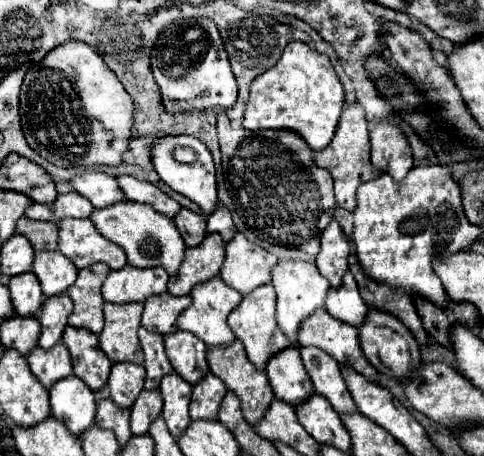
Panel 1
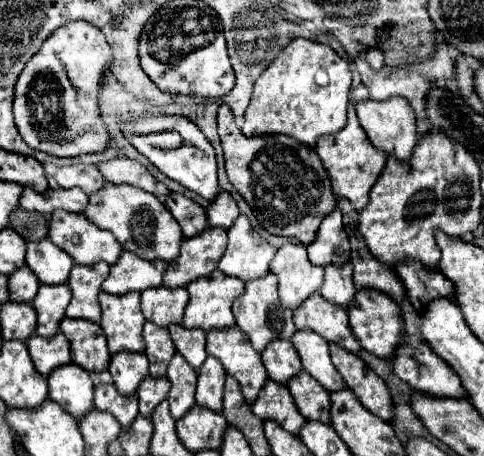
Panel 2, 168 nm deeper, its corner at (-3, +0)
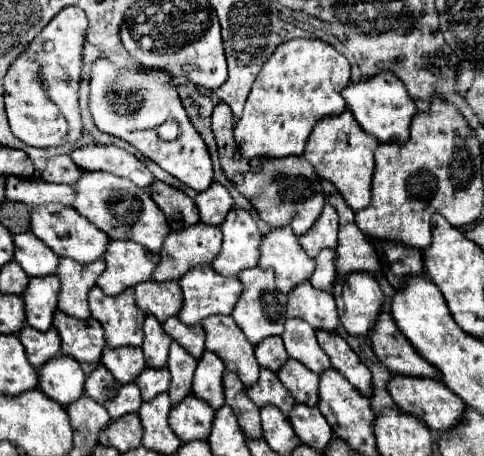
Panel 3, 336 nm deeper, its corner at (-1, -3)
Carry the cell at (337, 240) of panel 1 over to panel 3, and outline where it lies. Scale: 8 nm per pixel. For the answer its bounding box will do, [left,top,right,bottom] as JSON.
[300,203,338,257]

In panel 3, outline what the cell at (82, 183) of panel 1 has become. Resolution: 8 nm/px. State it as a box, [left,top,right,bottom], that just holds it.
[40,155,82,185]

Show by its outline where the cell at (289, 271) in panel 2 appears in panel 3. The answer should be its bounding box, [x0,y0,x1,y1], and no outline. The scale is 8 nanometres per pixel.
[258,227,314,293]

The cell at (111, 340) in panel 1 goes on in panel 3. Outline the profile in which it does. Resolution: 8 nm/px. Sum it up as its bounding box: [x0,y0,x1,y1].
[88,287,146,347]

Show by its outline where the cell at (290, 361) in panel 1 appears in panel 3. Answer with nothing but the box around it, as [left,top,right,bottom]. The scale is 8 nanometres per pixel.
[254,337,288,371]

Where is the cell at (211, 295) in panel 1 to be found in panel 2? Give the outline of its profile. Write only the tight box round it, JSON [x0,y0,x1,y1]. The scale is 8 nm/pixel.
[184,270,244,332]

